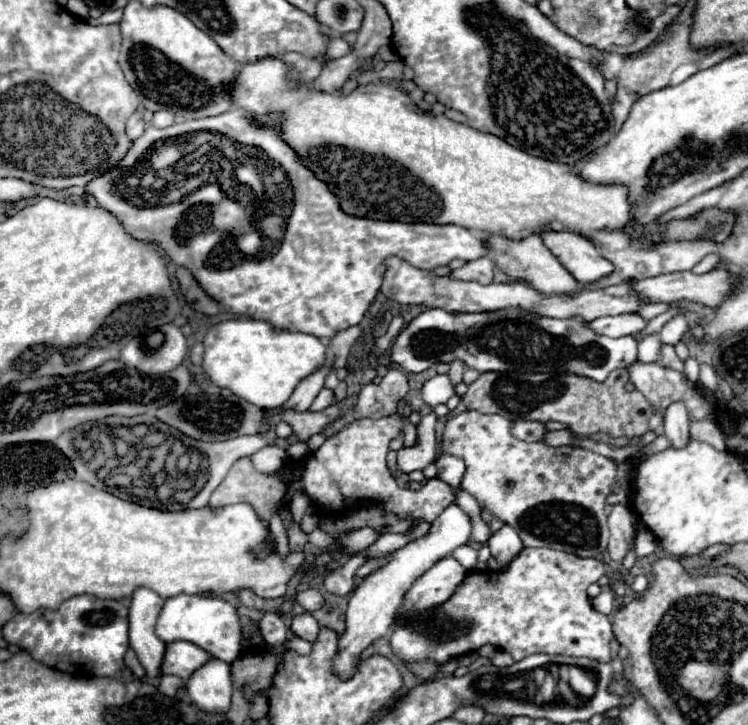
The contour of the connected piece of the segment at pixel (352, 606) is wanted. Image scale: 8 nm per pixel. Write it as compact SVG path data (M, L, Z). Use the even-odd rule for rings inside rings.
M458 504L448 506L434 520L428 534L424 534L422 538L416 538L416 540L408 542L406 546L394 550L388 556L388 562L384 566L370 572L352 590L348 610L346 610L346 632L340 636L340 650L334 658L334 664L336 664L334 670L340 678L350 678L350 674L354 674L356 664L360 660L360 652L366 646L370 646L376 638L390 636L390 626L394 622L394 614L398 612L398 608L404 600L404 594L410 590L410 586L416 582L416 578L420 578L438 560L450 556L456 548L464 546L470 540L470 530L472 530L470 516Z

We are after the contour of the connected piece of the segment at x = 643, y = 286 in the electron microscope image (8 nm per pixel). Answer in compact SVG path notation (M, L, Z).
M716 268L708 274L702 274L702 276L696 276L694 272L674 272L674 274L660 274L660 276L654 276L654 278L644 278L644 280L630 280L628 282L634 290L634 294L638 296L640 302L650 302L650 304L656 304L656 302L676 302L676 300L682 300L682 298L688 298L688 300L694 300L694 302L700 302L704 306L718 306L718 298L726 298L726 294L730 294L732 290L732 282L730 282L730 274L726 274L726 268Z

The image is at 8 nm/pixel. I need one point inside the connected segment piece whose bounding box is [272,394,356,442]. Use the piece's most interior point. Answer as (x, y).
(304, 424)

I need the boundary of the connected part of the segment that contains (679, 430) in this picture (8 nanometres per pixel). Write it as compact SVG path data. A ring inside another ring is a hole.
M672 402L664 412L664 434L672 440L672 448L686 446L686 442L690 440L688 424L690 418L684 402Z

